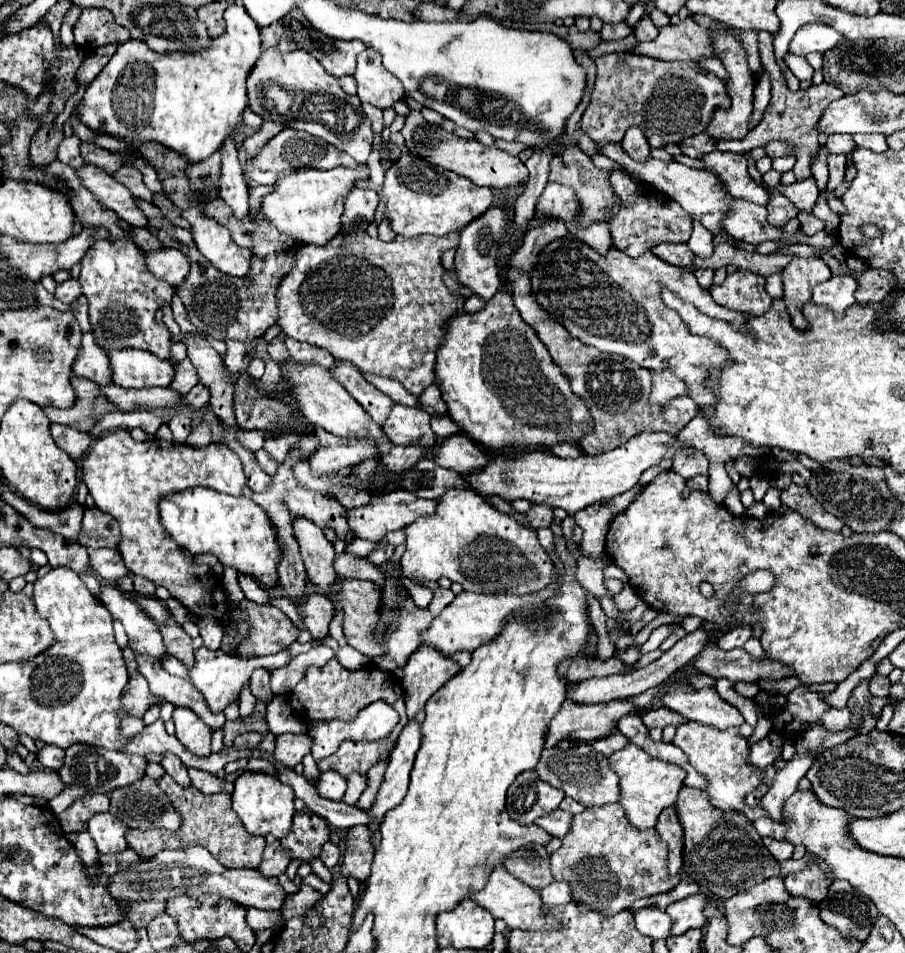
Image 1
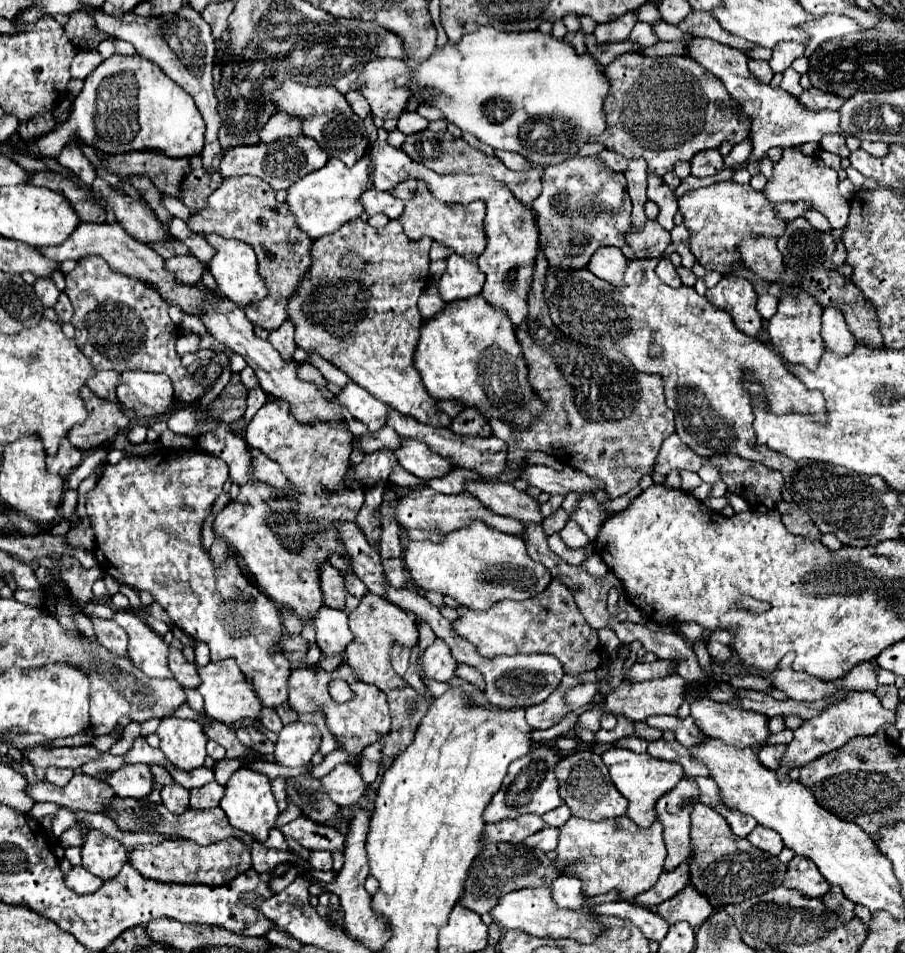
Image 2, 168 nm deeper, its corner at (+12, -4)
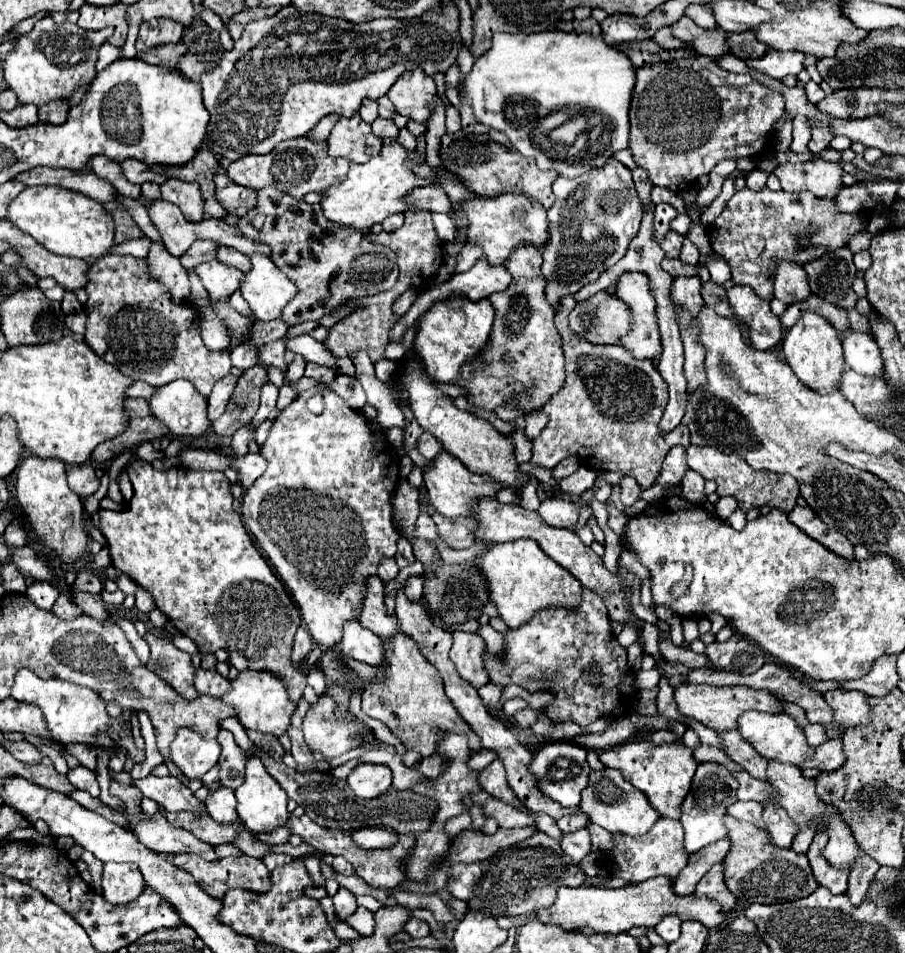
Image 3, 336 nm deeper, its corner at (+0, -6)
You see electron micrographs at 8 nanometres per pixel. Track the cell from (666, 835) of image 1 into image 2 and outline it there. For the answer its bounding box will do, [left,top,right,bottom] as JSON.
[657,779,699,871]

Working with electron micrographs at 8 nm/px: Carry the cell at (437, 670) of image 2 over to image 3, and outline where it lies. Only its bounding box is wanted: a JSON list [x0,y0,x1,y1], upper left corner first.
[449,631,489,689]

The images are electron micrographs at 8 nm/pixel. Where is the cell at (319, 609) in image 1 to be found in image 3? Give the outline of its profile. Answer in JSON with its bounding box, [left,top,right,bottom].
[341,621,383,665]

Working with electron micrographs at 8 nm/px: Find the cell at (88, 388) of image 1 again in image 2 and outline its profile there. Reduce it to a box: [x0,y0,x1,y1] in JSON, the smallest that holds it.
[69,387,131,453]

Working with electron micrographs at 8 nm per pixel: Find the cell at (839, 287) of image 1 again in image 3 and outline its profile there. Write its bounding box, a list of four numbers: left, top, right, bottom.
[841,327,885,375]

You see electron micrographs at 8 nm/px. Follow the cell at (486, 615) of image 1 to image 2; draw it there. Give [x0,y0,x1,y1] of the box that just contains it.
[453,581,603,675]

